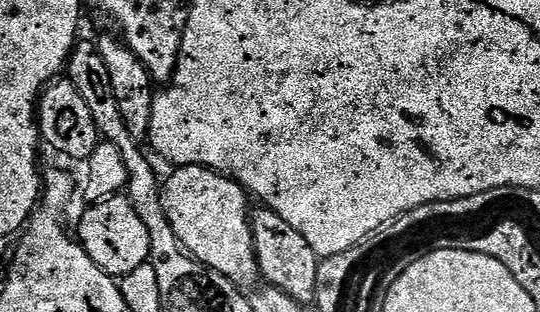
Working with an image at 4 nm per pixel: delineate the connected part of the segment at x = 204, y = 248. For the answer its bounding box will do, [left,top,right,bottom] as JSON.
[163,164,259,286]

